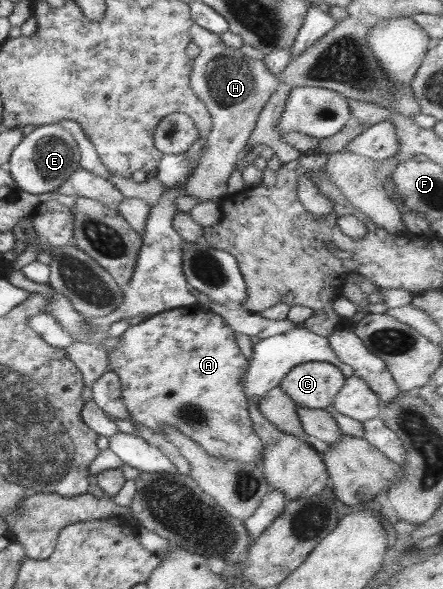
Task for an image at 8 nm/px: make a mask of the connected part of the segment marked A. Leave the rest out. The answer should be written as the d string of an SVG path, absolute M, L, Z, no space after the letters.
M196 304L190 305L189 307L172 308L159 312L159 314L133 321L129 328L119 336L119 346L117 346L117 348L111 352L110 357L108 357L108 369L114 371L119 376L119 381L121 382L121 397L127 406L129 417L157 433L163 434L164 427L172 427L196 442L196 444L202 447L204 452L210 456L227 461L254 463L258 466L258 458L262 454L264 444L262 444L260 437L253 429L253 422L249 417L249 404L244 392L243 380L241 379L244 371L248 368L249 361L240 351L238 343L236 343L235 335L235 330L226 323L226 320L222 316L208 310L204 306Z

